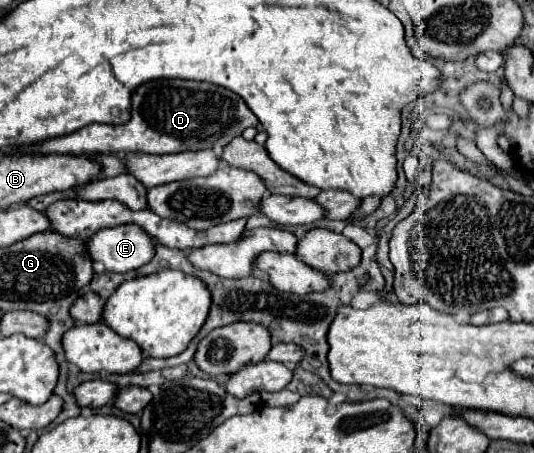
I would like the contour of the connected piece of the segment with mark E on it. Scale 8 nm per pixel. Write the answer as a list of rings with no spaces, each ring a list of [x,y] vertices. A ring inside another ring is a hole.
[[[117,225],[115,229],[103,229],[87,241],[91,259],[95,263],[103,263],[107,271],[117,271],[117,273],[135,271],[135,269],[147,265],[155,257],[155,245],[157,243],[151,241],[151,237],[147,237],[143,233],[143,229],[139,229],[139,225]]]

